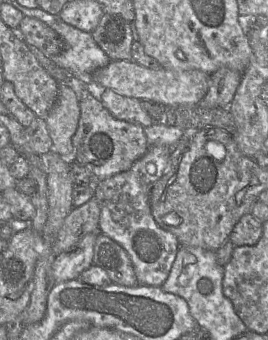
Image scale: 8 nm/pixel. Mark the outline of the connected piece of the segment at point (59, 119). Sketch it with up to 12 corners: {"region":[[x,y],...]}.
{"region":[[59,84],[45,119],[50,151],[73,152],[80,106],[75,92]]}

